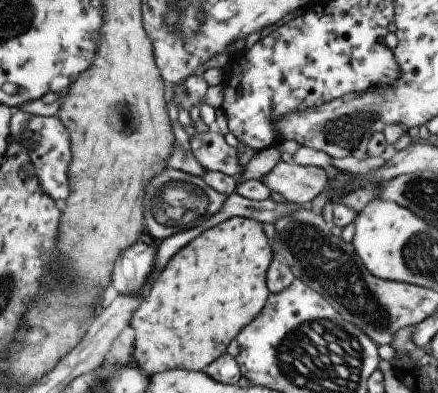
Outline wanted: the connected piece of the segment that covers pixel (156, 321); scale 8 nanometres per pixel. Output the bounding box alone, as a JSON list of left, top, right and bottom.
[131,217,273,376]

